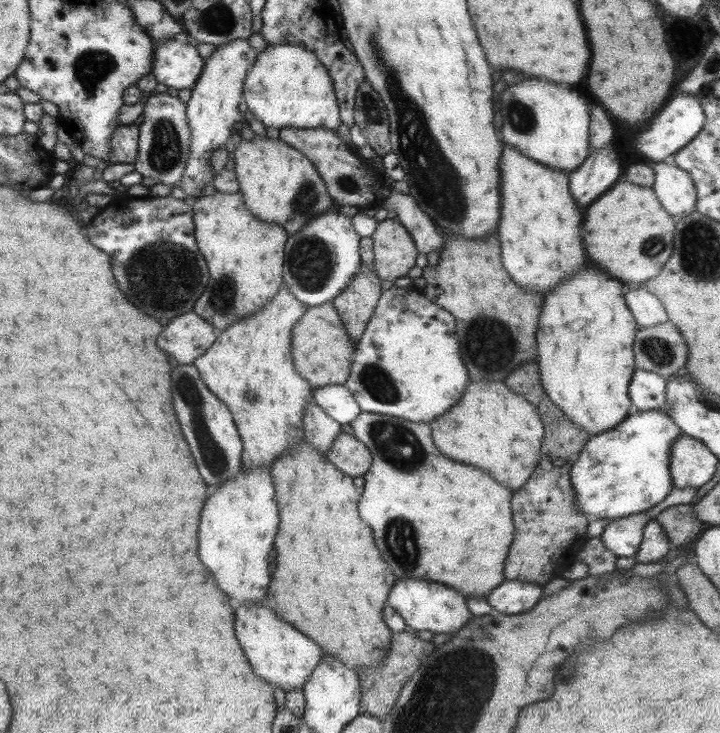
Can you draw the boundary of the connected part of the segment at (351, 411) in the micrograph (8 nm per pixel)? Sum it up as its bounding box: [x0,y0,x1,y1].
[312,385,360,427]

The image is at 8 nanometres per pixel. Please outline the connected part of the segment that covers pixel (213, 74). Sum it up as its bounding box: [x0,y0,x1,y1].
[177,40,256,206]

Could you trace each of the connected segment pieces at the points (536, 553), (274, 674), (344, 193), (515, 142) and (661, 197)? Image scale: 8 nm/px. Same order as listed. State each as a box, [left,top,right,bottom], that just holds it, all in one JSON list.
[[503,455,588,585],[233,602,323,692],[278,128,381,209],[499,78,589,175],[651,162,696,219]]

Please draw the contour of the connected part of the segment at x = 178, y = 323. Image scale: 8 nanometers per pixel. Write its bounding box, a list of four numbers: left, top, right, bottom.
[157,311,217,364]

